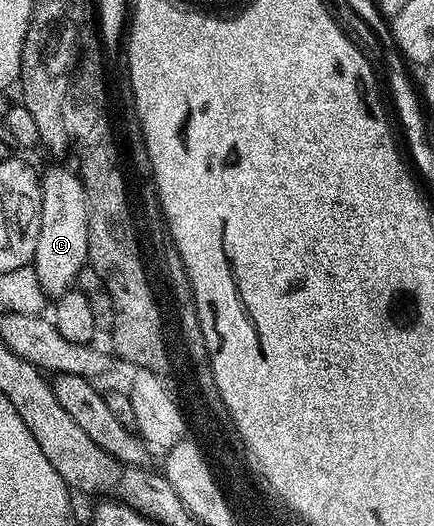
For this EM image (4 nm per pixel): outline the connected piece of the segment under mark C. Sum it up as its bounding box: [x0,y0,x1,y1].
[31,167,90,297]

